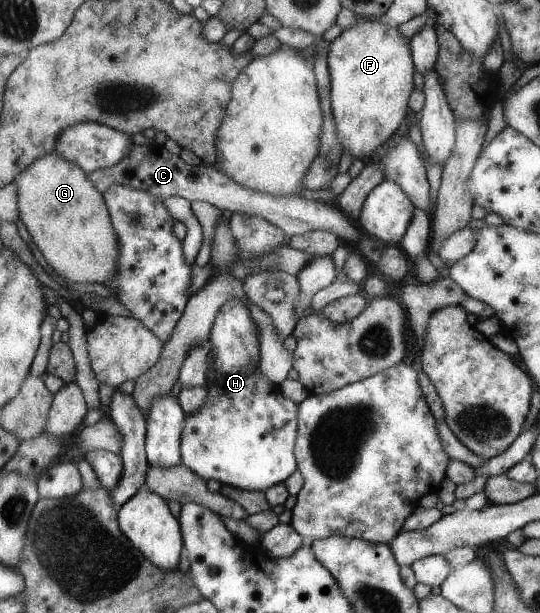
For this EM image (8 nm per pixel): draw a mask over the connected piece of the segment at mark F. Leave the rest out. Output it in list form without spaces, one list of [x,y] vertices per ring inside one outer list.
[[[361,18],[328,46],[329,98],[340,150],[363,163],[370,154],[396,133],[407,117],[408,98],[413,90],[414,64],[408,43],[396,27]]]

